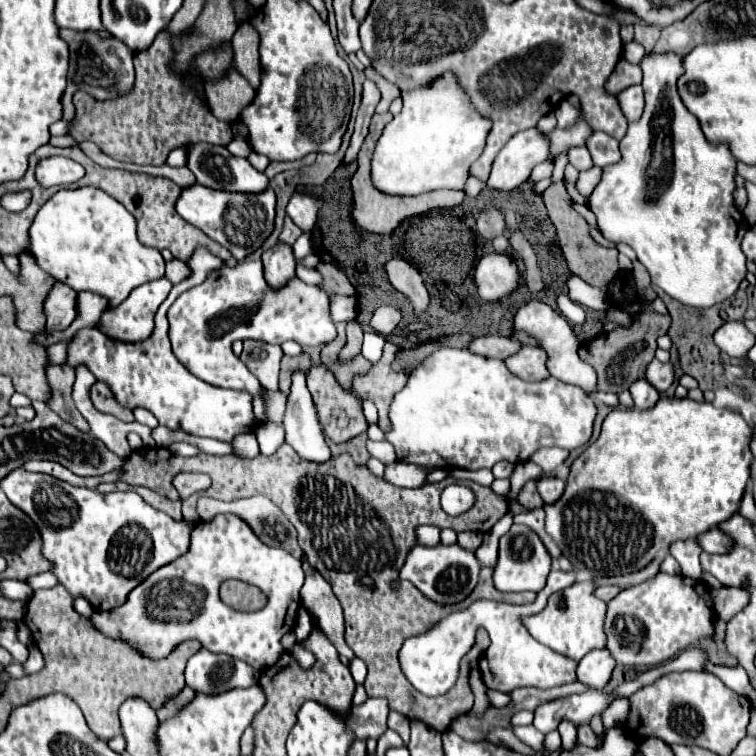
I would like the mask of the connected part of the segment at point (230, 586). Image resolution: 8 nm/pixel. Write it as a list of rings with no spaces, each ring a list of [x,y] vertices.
[[[225,580],[221,584],[221,600],[235,610],[259,610],[267,604],[267,596],[243,580]]]

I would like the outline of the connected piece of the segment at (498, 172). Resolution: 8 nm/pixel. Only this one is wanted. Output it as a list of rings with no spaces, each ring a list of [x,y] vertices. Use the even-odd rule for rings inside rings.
[[[539,128],[523,130],[497,154],[487,184],[495,190],[515,190],[531,176],[531,170],[545,160],[551,160],[549,136]]]

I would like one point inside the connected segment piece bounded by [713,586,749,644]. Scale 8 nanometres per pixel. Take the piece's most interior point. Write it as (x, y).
(728, 600)

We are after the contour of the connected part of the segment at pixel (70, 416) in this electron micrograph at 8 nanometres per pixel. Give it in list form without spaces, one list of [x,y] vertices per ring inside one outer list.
[[[65,363],[55,365],[47,370],[47,376],[49,376],[51,390],[53,390],[53,400],[51,400],[49,408],[51,408],[53,412],[57,412],[63,420],[67,420],[67,422],[71,422],[73,426],[77,426],[79,430],[89,432],[87,420],[85,420],[85,418],[81,416],[81,412],[75,408],[72,399],[72,386],[76,377],[75,369]]]

